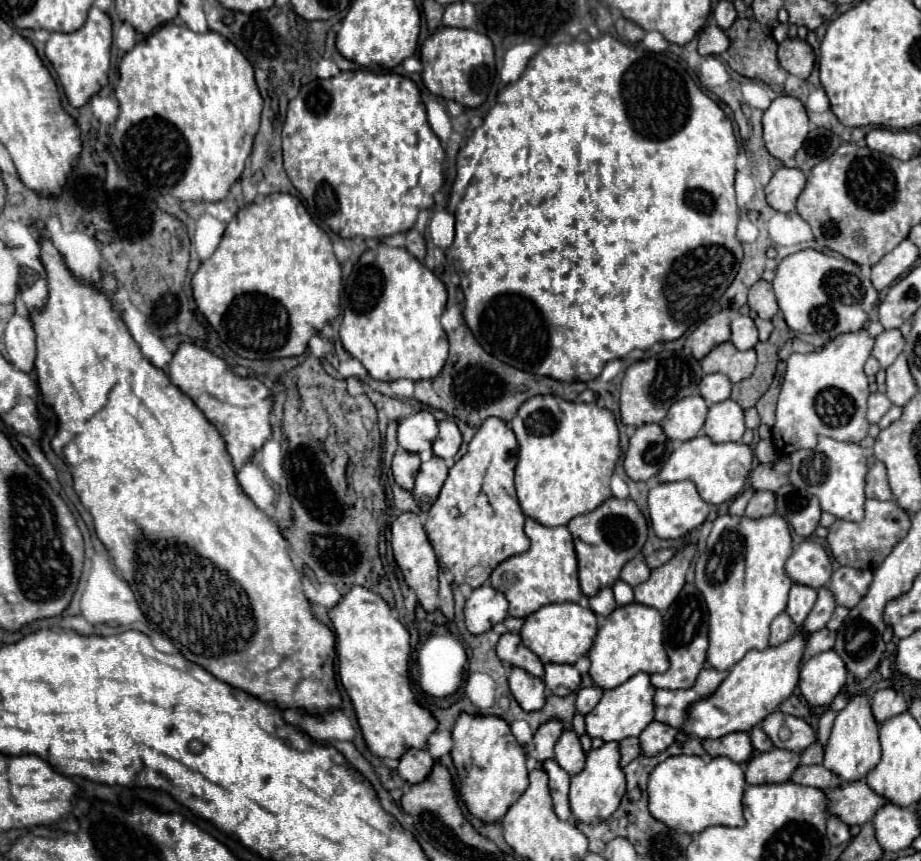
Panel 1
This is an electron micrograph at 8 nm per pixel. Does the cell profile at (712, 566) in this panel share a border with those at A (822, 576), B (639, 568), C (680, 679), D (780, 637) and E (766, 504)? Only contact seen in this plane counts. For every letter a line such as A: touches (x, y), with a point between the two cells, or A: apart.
A: touches (784, 567)
B: apart
C: touches (708, 619)
D: touches (770, 625)
E: touches (758, 518)

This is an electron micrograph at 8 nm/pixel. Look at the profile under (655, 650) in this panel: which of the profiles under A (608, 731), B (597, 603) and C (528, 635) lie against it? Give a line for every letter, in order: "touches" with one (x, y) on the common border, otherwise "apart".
A: touches (626, 680)
B: touches (610, 613)
C: touches (594, 639)

